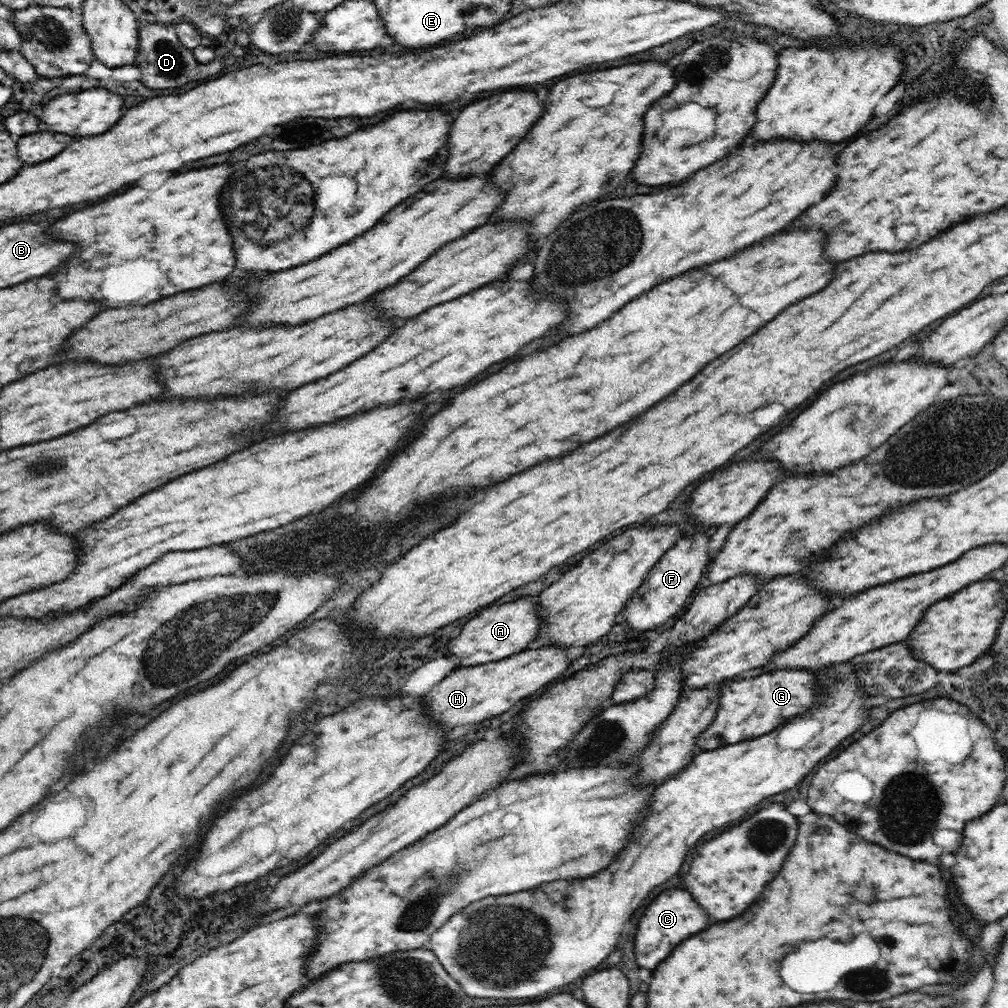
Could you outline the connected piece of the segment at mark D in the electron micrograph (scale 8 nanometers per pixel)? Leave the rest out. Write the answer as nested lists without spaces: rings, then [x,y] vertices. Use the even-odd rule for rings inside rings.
[[[140,22],[138,52],[134,64],[140,69],[140,81],[148,88],[180,88],[192,80],[210,80],[210,74],[220,74],[224,66],[231,64],[224,61],[224,57],[215,58],[212,63],[200,64],[193,55],[193,51],[186,48],[177,35],[175,24],[166,26],[159,22]]]

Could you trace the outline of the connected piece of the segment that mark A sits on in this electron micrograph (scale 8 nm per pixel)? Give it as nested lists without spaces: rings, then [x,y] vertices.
[[[530,596],[516,604],[504,604],[498,610],[496,608],[482,610],[476,618],[464,624],[462,634],[448,644],[450,654],[460,658],[460,666],[476,666],[492,660],[502,660],[526,650],[527,644],[534,641],[538,628],[542,626],[542,621],[536,613],[538,608],[536,602],[538,602],[538,596]]]

